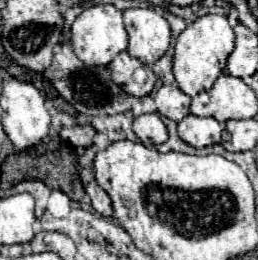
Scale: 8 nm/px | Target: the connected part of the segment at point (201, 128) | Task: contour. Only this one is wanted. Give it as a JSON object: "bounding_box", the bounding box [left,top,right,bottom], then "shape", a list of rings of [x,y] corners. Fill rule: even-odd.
{"bounding_box":[178,115,224,149],"shape":[[[186,115],[178,123],[178,135],[180,135],[180,139],[186,141],[188,145],[196,147],[196,149],[220,143],[222,131],[224,131],[222,123],[218,123],[214,117]]]}

